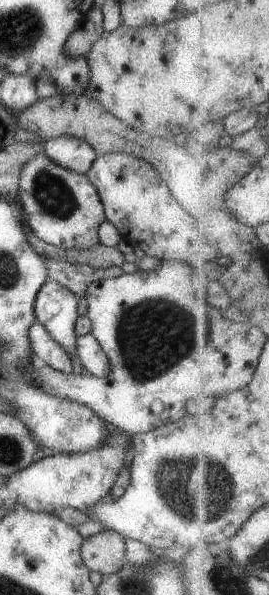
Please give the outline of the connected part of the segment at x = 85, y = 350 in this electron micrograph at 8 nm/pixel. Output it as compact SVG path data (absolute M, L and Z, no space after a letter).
M90 332L77 336L75 351L84 374L103 378L109 372L108 358Z

